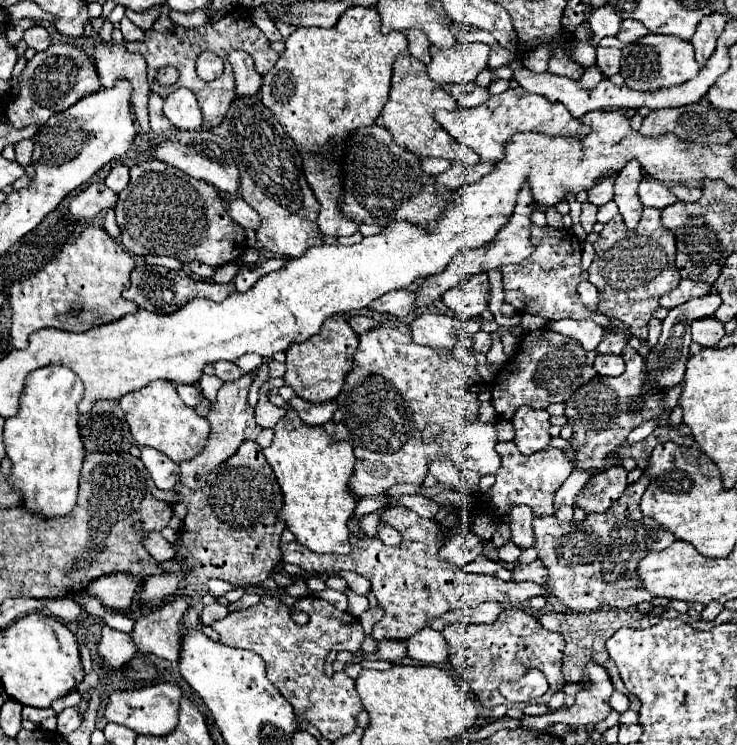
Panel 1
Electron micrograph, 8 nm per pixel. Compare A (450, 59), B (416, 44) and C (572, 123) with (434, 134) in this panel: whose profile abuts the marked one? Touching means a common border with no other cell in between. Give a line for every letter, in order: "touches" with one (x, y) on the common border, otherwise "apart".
A: touches (431, 77)
B: touches (417, 58)
C: touches (455, 138)

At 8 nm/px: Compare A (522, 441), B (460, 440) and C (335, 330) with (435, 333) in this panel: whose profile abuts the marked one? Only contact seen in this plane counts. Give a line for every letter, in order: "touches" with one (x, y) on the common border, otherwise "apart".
A: apart
B: apart
C: apart

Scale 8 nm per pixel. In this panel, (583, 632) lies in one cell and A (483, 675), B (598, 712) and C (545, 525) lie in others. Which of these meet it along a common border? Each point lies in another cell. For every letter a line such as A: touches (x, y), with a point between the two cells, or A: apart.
A: touches (564, 646)
B: touches (603, 668)
C: touches (602, 608)

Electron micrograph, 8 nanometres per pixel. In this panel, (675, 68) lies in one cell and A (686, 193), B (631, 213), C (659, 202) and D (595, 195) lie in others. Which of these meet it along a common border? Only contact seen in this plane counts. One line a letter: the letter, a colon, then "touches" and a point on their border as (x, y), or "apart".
A: apart
B: apart
C: apart
D: apart

